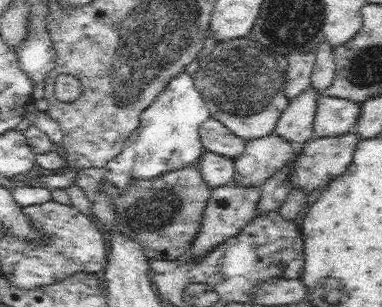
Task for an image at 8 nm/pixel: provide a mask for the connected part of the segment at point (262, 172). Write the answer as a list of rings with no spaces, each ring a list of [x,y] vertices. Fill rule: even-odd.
[[[275,133],[249,140],[241,155],[234,158],[234,183],[258,186],[292,161],[297,150],[289,141]]]

